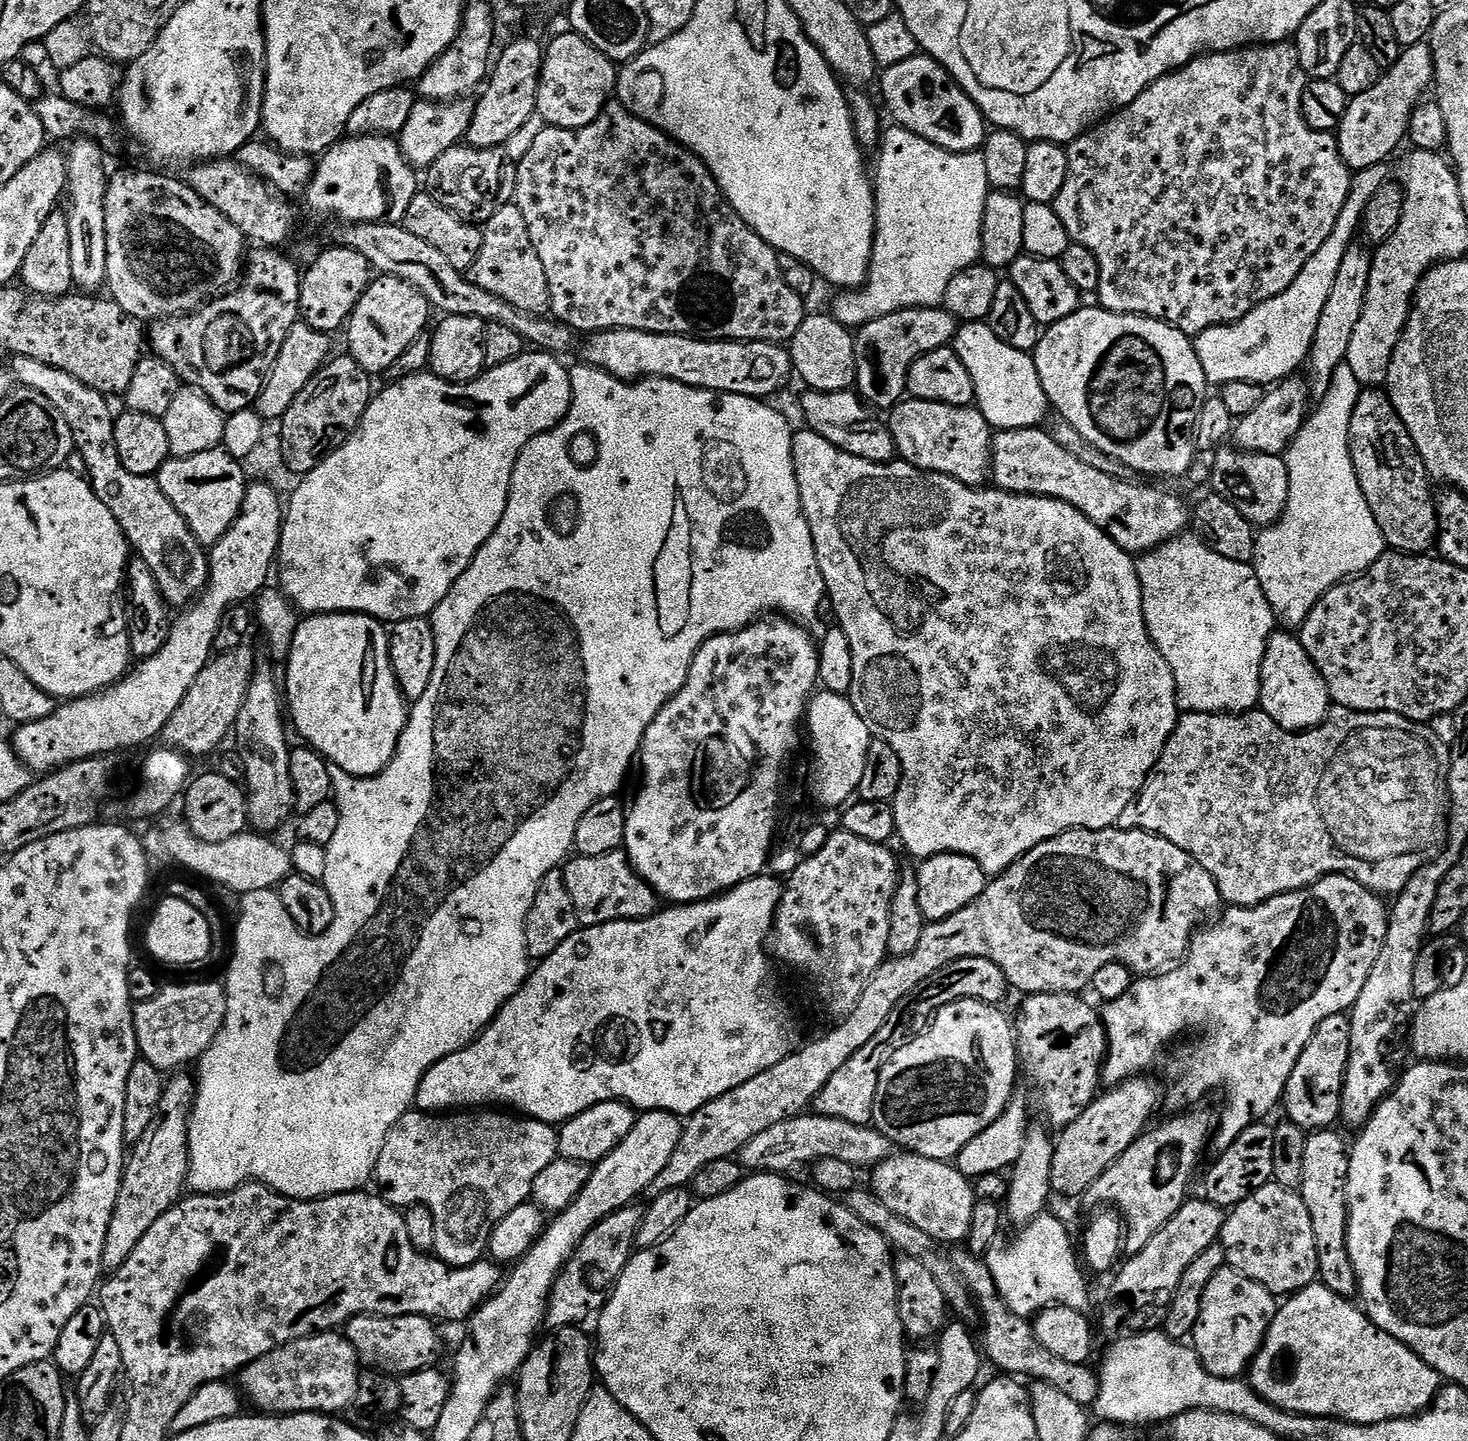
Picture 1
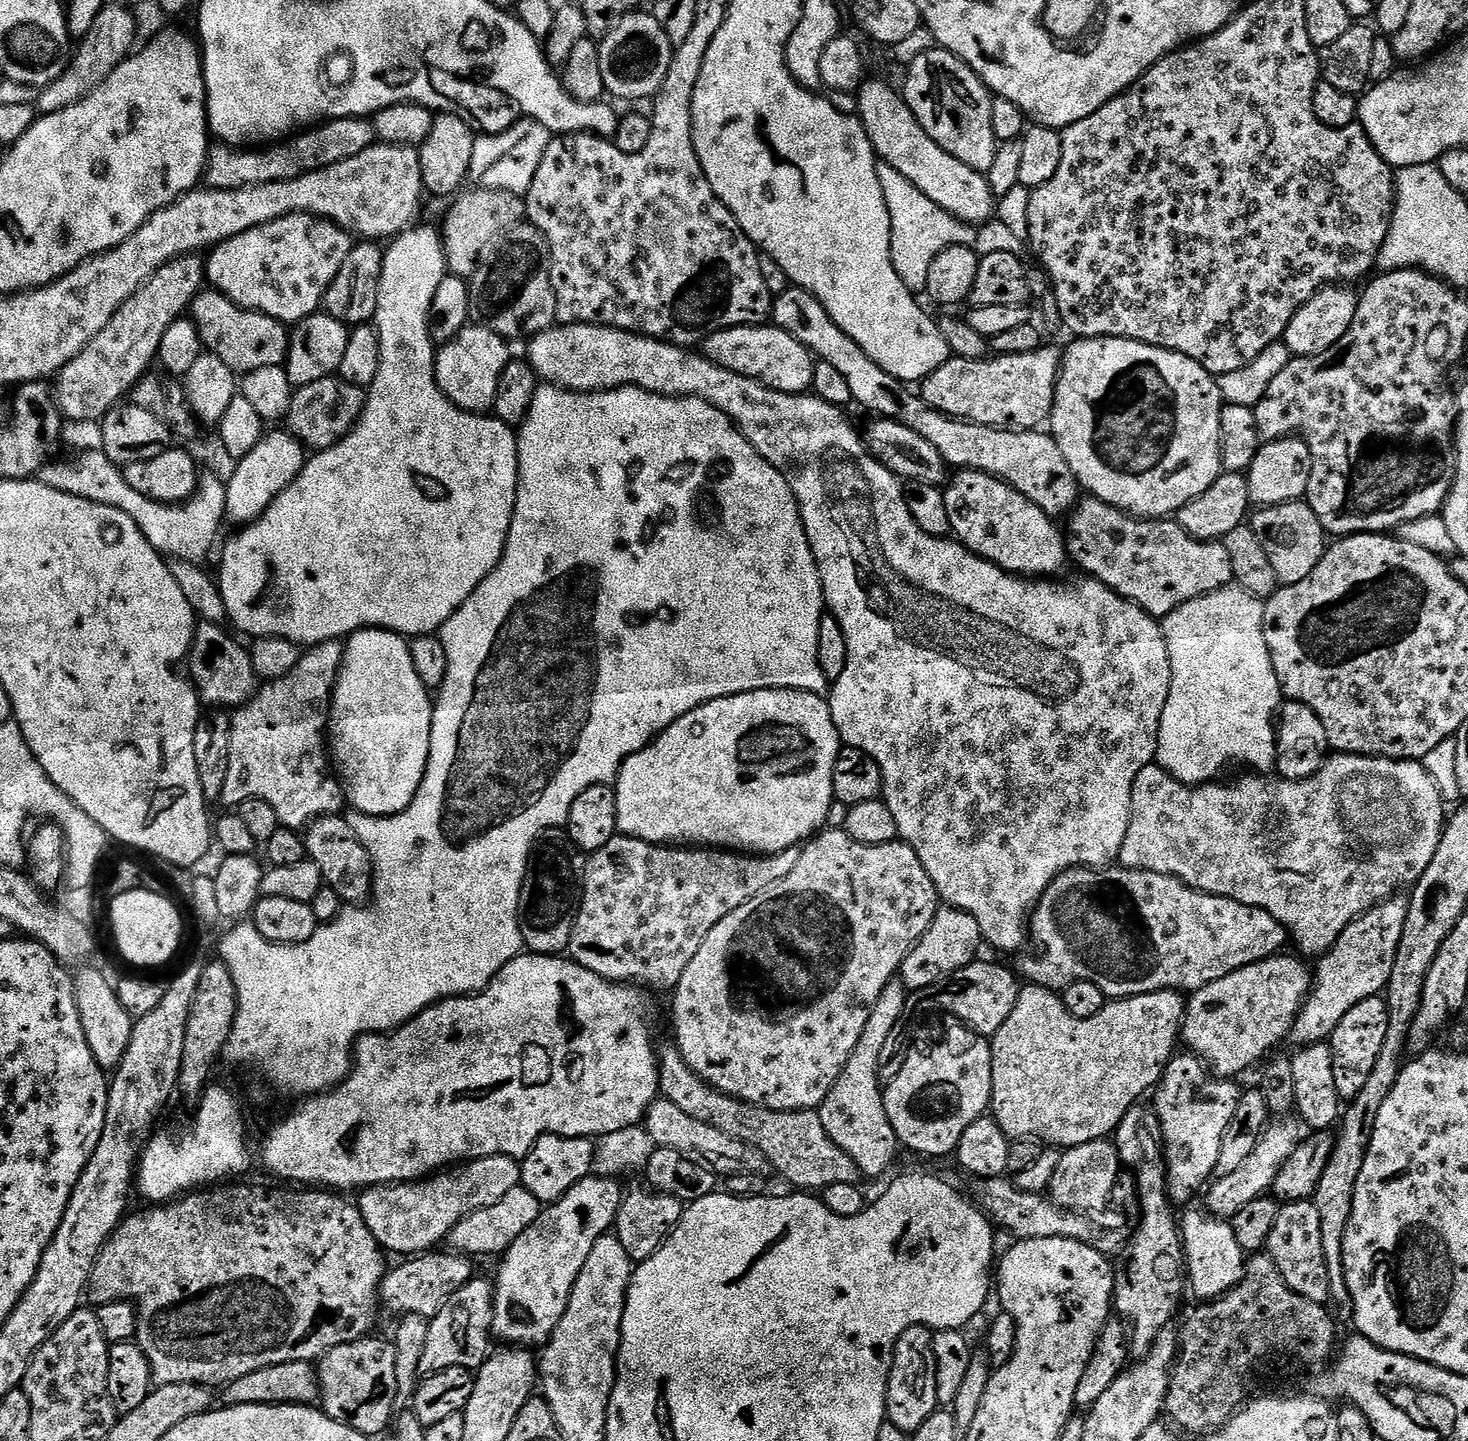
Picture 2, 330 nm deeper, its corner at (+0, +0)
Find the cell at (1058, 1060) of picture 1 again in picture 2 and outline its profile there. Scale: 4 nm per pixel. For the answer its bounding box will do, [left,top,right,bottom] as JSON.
[990,982,1185,1150]

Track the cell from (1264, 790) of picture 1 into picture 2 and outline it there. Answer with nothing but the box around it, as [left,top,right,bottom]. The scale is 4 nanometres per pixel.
[1118,754,1446,958]

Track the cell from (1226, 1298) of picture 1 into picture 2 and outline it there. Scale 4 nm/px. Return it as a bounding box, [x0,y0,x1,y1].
[1182,1207,1246,1302]

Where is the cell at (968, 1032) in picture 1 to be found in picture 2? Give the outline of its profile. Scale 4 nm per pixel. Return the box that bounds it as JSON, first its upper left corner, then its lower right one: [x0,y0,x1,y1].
[884,1022,992,1157]

